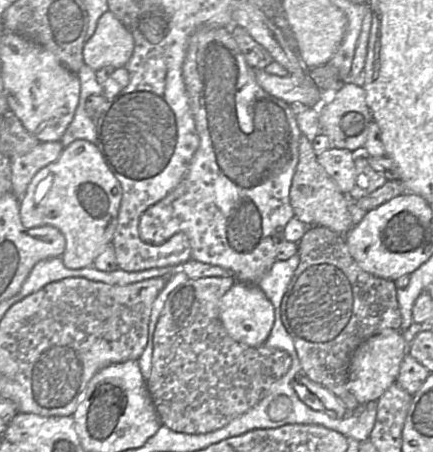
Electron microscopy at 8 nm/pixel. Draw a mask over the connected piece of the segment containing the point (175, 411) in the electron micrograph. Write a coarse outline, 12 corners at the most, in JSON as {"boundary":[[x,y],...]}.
{"boundary":[[234,277],[187,278],[153,332],[146,387],[161,424],[218,430],[288,371],[233,340]]}

